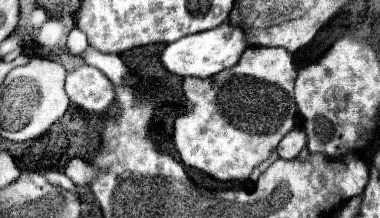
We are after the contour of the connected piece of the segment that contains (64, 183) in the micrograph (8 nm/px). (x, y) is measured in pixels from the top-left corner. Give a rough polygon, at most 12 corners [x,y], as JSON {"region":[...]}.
{"region":[[57,170],[45,172],[49,184],[75,192],[77,186]]}

